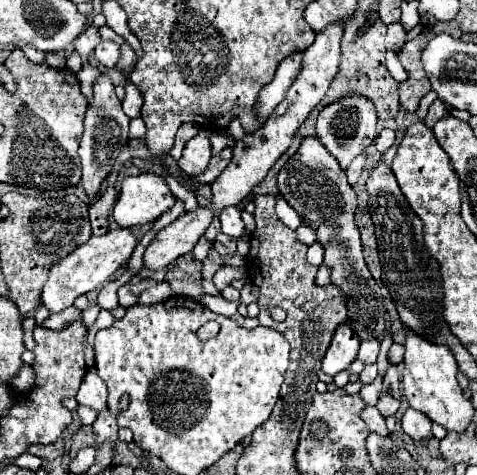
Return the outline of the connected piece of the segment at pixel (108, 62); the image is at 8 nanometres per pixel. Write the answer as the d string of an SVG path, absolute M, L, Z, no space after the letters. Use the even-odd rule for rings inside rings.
M101 41L95 51L93 51L93 57L95 61L101 65L101 67L115 67L119 57L121 57L121 49L117 43L113 41Z

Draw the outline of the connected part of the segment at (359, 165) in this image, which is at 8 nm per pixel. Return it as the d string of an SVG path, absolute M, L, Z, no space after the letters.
M361 153L359 157L355 157L347 169L347 177L349 177L349 185L355 185L357 179L361 177L363 169L365 169L365 163L367 163L367 153Z

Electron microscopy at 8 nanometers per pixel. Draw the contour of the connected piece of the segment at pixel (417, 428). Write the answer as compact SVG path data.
M409 407L401 417L401 427L411 437L415 447L423 445L427 439L433 439L431 425L433 425L433 421L429 417L425 417L425 413L421 413L413 407Z

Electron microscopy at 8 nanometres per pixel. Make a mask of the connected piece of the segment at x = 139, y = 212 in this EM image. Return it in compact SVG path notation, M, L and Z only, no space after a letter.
M155 173L125 177L113 207L113 219L123 229L147 225L169 211L175 201L177 197L171 193L169 185Z

